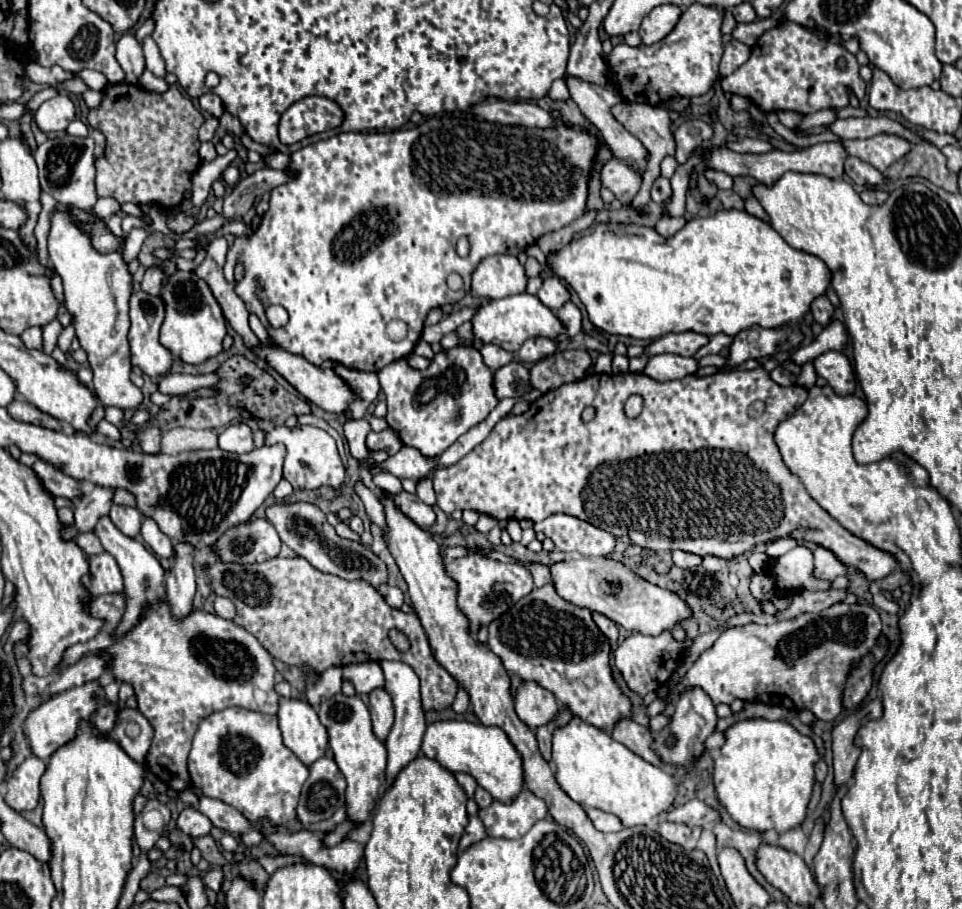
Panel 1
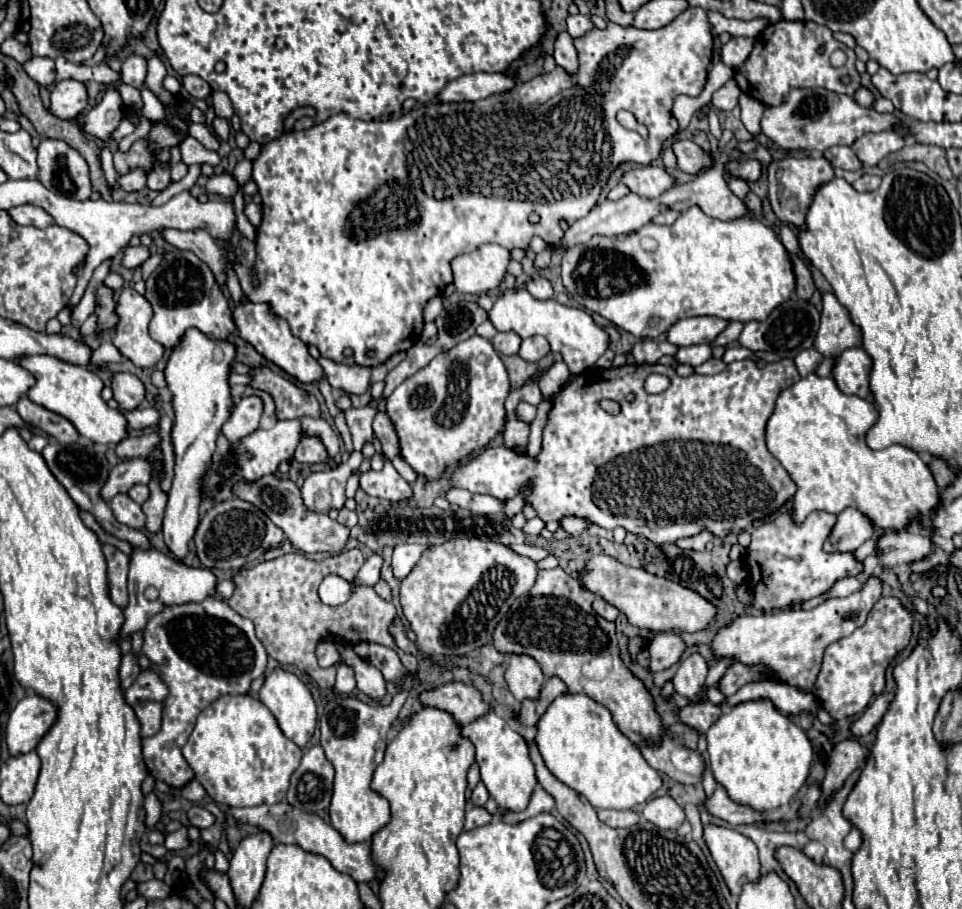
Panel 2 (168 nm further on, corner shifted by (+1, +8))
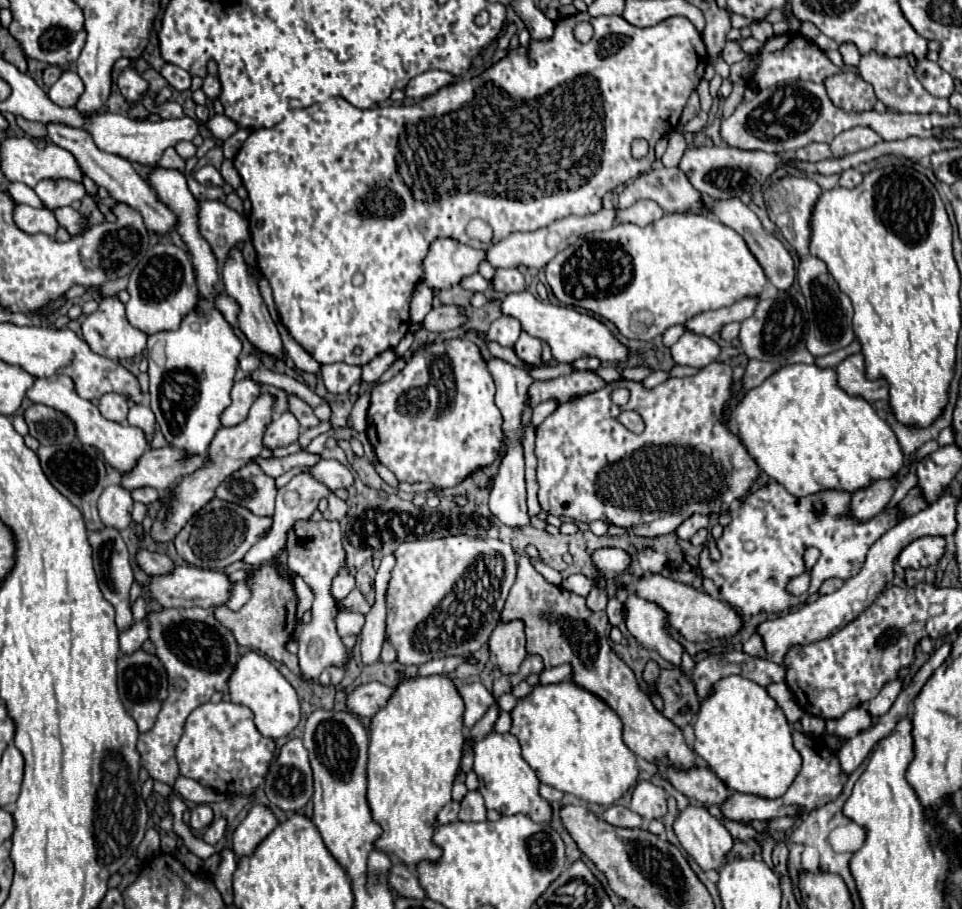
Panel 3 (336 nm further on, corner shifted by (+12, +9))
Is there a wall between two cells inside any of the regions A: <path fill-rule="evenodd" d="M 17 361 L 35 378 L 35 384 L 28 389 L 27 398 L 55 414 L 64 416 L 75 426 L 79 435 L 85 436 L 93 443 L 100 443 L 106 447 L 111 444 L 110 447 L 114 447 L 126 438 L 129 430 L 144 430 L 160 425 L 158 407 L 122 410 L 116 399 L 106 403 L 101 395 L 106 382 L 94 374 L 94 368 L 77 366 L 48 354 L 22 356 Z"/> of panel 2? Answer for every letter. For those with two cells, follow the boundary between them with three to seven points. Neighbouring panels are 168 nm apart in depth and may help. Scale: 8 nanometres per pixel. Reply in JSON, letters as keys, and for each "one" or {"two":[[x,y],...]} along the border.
{"A":{"two":[[106,403],[126,420],[126,428],[128,430]]}}

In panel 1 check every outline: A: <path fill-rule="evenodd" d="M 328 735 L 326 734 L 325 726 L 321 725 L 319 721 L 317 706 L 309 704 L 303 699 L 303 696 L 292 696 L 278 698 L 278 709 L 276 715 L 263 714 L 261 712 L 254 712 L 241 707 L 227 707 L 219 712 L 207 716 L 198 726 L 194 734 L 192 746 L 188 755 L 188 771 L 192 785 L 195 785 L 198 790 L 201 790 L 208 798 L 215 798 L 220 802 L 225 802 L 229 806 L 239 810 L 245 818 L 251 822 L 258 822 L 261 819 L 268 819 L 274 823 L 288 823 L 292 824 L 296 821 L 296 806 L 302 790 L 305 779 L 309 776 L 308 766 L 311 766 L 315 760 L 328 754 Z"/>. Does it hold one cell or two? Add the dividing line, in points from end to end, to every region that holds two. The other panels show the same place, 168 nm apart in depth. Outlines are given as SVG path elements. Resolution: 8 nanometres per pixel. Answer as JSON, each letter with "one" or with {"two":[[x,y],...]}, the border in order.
{"A":{"two":[[276,715],[282,741],[307,766]]}}

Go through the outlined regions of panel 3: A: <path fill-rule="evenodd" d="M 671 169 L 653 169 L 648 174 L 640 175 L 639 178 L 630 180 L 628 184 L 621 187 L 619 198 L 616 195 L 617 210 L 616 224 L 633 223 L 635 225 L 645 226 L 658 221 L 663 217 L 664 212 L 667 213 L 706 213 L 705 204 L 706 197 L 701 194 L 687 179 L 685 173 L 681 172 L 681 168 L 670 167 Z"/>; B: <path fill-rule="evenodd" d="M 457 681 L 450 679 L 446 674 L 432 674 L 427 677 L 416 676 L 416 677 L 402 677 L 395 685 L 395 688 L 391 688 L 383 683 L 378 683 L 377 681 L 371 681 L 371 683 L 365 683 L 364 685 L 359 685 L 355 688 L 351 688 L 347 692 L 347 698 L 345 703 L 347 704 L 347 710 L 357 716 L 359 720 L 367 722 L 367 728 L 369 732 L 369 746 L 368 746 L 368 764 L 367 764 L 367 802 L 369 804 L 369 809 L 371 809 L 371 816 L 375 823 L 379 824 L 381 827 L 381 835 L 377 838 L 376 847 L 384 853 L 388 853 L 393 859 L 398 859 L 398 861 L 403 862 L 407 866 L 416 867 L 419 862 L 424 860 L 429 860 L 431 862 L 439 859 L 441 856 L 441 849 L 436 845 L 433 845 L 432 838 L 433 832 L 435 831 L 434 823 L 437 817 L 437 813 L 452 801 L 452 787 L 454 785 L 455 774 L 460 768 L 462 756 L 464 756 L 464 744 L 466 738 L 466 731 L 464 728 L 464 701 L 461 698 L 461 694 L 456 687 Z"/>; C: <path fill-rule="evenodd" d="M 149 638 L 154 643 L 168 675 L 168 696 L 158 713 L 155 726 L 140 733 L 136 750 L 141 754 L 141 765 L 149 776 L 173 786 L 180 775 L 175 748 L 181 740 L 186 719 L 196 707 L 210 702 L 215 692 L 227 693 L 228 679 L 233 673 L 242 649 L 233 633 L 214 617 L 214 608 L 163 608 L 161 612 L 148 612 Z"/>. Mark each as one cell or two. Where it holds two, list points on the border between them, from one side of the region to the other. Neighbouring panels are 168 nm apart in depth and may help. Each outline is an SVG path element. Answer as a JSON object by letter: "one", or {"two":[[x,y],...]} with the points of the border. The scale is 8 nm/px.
{"A":{"two":[[617,208],[627,207],[639,199],[649,199],[653,200],[664,211]]},"B":{"two":[[393,688],[384,705],[366,721]]},"C":"one"}

